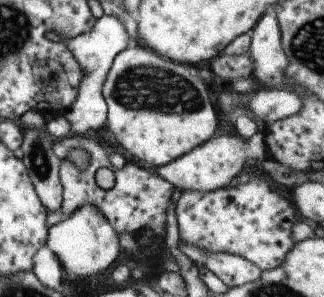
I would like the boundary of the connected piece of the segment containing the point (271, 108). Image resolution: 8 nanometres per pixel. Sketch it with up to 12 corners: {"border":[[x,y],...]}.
{"border":[[262,89],[249,95],[248,112],[267,124],[296,116],[297,92]]}

